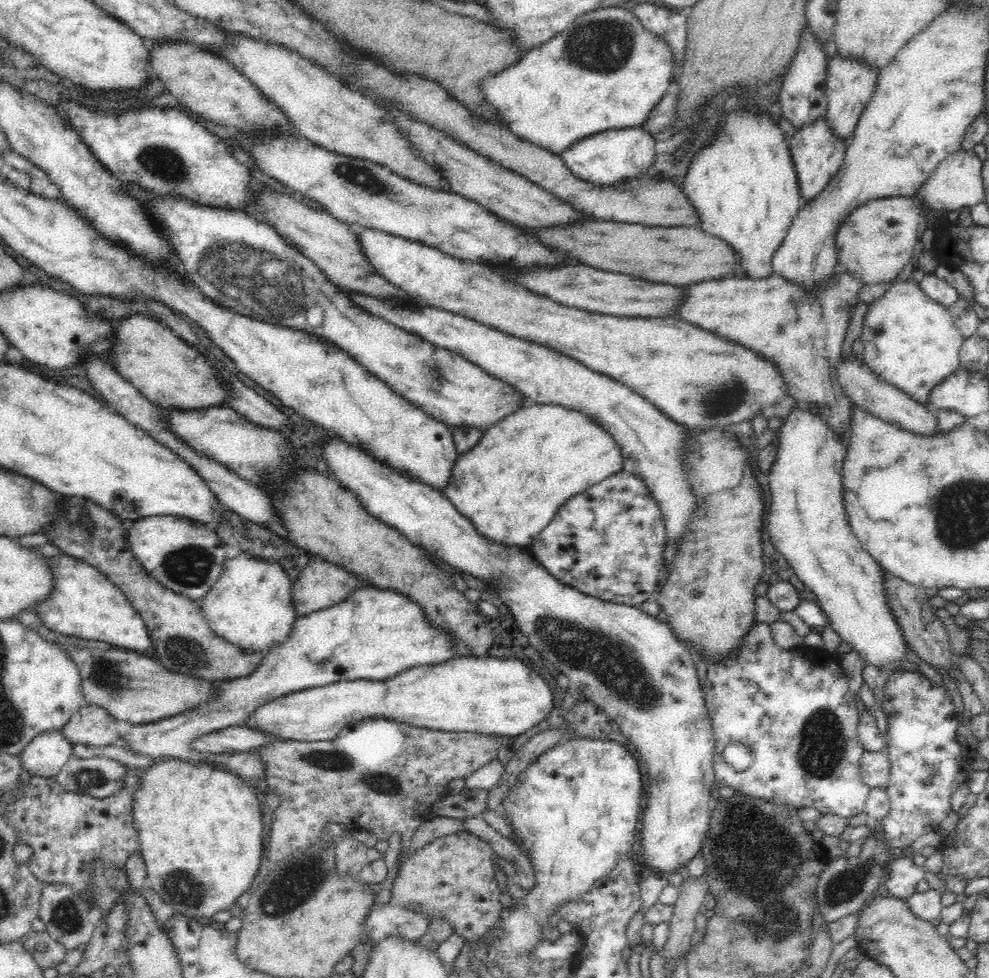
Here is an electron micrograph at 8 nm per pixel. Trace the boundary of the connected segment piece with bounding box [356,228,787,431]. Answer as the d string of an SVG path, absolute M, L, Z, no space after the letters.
M365 228L356 237L372 269L396 289L400 289L406 300L454 312L510 336L565 354L590 371L599 372L628 386L636 395L654 404L668 419L688 431L726 428L733 423L753 420L768 413L780 395L787 392L784 380L774 364L732 340L703 331L682 319L604 315L564 306L536 295L514 281L502 279L498 271L482 262L462 260L427 244L371 228Z

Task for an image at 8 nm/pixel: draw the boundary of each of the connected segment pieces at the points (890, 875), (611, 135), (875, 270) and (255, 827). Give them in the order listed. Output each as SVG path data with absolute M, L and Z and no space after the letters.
M898 852L887 868L886 892L889 896L905 901L917 892L919 882L926 880L927 871L914 865L912 855Z
M642 127L608 129L578 140L558 155L560 160L564 161L564 166L576 178L596 186L610 186L644 176L640 172L652 166L656 141Z
M912 196L867 200L848 215L838 232L835 243L841 268L864 285L894 282L904 267L915 261L921 225L920 211Z
M170 757L164 759L164 761L154 762L144 770L144 774L140 776L140 783L134 786L134 792L132 792L132 823L134 823L134 829L138 833L141 856L145 861L147 877L150 880L149 888L162 897L164 902L170 904L175 914L180 913L189 917L206 916L206 918L210 919L212 914L228 910L248 890L260 868L263 841L262 812L260 811L260 801L256 797L256 793L256 787L245 783L237 774L228 770L218 770L216 766L204 760L200 765L194 765L182 758Z

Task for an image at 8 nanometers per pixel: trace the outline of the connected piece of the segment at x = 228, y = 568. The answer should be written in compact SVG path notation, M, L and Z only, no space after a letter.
M239 553L236 558L227 559L220 578L212 588L199 600L208 629L227 643L240 647L244 653L262 653L269 648L280 646L291 635L293 624L298 618L293 603L293 584L286 571L280 569L278 562L258 559L250 553Z

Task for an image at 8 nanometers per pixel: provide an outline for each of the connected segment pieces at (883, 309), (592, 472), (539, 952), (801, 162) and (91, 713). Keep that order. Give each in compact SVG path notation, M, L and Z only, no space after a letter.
M911 279L890 284L884 294L868 304L860 338L864 342L865 366L920 404L927 404L932 388L961 369L960 348L965 340L952 321L948 307L932 300L919 283Z
M528 403L525 407L526 408L516 410L516 412L506 416L502 421L483 430L482 438L480 438L470 450L459 453L458 456L456 456L456 462L452 464L452 470L448 472L448 485L440 490L441 494L456 507L460 515L470 520L474 531L478 531L484 539L502 544L504 547L520 547L520 549L528 549L532 541L536 540L540 532L542 532L542 530L546 528L546 525L556 516L559 508L568 502L568 499L571 499L572 496L584 494L584 492L588 491L588 488L592 488L594 484L600 483L603 478L622 471L622 464L624 462L620 447L614 443L614 439L596 422L588 419L584 414L555 404Z
M578 931L570 934L564 932L554 942L542 941L539 945L536 945L533 956L539 962L550 960L550 958L554 961L563 962L565 959L573 958L578 950L582 950L582 946L584 946L584 937Z
M820 117L813 123L799 128L793 137L788 138L787 146L790 150L790 157L792 157L794 171L796 171L801 206L815 199L840 170L847 150L846 144L844 139L840 139L830 131L826 117Z
M90 704L77 710L61 731L73 745L104 746L119 739L116 721L105 708Z

